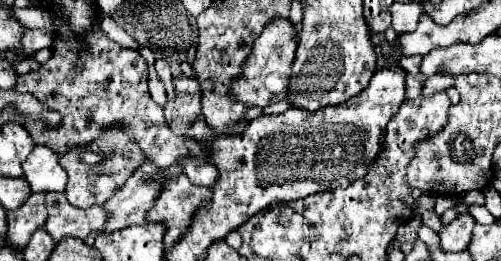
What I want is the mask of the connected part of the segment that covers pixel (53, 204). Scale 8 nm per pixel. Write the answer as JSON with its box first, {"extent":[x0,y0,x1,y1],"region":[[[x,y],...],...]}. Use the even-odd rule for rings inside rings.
{"extent":[45,192,109,242],"region":[[[49,192],[45,200],[49,210],[45,228],[49,230],[55,242],[59,242],[65,236],[77,236],[85,240],[91,232],[105,230],[109,212],[103,206],[77,208],[69,204],[63,192]]]}

